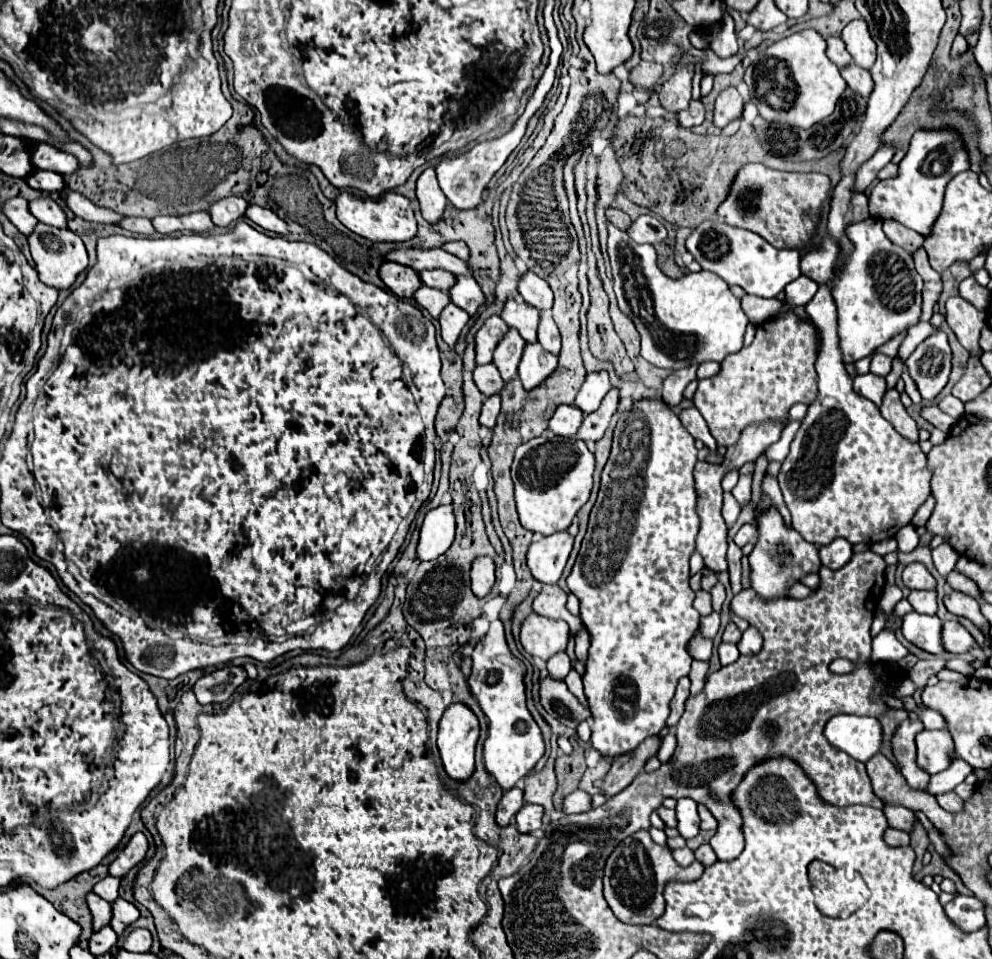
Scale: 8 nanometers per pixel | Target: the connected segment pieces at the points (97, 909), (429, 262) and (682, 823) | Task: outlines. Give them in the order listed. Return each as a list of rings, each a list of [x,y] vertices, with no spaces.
[[[90,893],[86,897],[86,901],[88,901],[90,913],[92,913],[92,929],[100,931],[104,925],[110,923],[110,909],[112,909],[112,905],[108,901],[104,901],[102,897],[98,897],[96,893]]]
[[[412,247],[394,249],[384,259],[406,265],[406,267],[414,267],[416,271],[446,269],[454,275],[470,275],[470,271],[466,271],[466,263],[462,259],[454,259],[454,255],[450,255],[438,247],[434,247],[434,249],[420,249],[420,247],[416,247],[416,249],[412,249]]]
[[[678,799],[678,805],[676,805],[676,819],[678,819],[676,829],[680,837],[684,837],[686,841],[694,839],[700,831],[700,817],[696,807],[698,805],[692,799]]]

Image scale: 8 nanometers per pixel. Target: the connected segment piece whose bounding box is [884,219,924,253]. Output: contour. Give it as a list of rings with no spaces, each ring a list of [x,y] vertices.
[[[890,219],[884,221],[884,231],[892,239],[892,243],[898,243],[900,247],[904,247],[910,253],[914,253],[916,249],[920,249],[922,243],[924,243],[922,235],[918,235],[916,231],[900,225],[898,221],[890,221]]]

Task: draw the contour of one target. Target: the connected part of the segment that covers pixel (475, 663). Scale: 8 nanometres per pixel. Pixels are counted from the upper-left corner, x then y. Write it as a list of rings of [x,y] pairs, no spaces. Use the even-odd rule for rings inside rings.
[[[500,619],[490,623],[488,633],[474,645],[472,651],[472,675],[468,677],[470,693],[476,697],[480,709],[488,717],[488,737],[484,741],[484,765],[486,771],[496,779],[496,783],[508,791],[520,779],[524,779],[538,759],[544,755],[542,733],[526,709],[524,693],[524,673],[526,667],[516,659],[506,643],[504,625]]]

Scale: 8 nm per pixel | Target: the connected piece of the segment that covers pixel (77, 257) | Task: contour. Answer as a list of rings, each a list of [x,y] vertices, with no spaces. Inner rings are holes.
[[[38,223],[34,227],[34,231],[28,235],[28,247],[30,247],[32,259],[36,263],[40,281],[54,289],[68,289],[76,281],[78,273],[82,273],[88,267],[86,247],[84,247],[82,239],[76,233],[72,233],[70,229],[58,229],[58,227]]]

